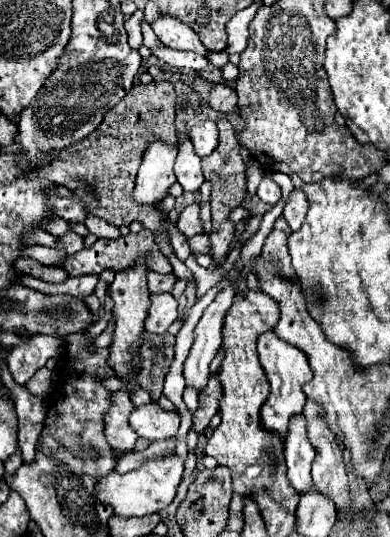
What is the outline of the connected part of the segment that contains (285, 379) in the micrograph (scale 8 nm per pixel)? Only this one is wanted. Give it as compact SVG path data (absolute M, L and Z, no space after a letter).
M266 331L260 339L258 339L258 355L260 355L260 363L270 379L270 395L260 411L260 417L264 421L264 427L268 431L278 431L280 437L286 437L286 425L288 425L288 417L296 415L302 411L304 403L306 403L306 395L302 391L302 385L306 381L310 381L312 377L312 369L310 363L306 361L306 355L302 355L302 351L298 351L298 347L288 345L286 341L278 339L276 333Z

